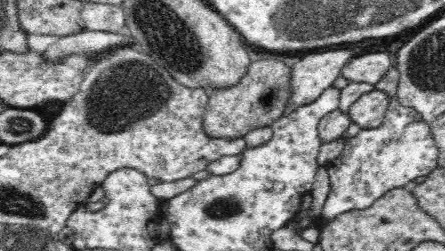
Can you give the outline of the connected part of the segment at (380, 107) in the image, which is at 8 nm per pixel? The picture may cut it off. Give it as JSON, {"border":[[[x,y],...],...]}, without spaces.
{"border":[[[377,89],[365,93],[348,111],[352,123],[357,124],[361,130],[377,128],[383,124],[386,109],[392,98]]]}

